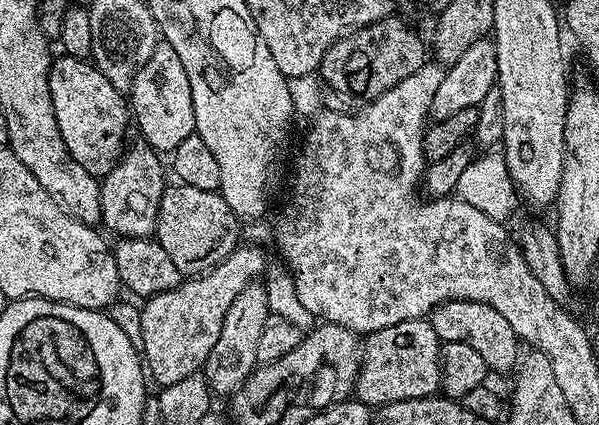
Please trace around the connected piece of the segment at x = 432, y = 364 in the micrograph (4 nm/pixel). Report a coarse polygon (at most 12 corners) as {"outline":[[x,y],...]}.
{"outline":[[430,318],[362,340],[354,398],[372,409],[435,395],[441,341]]}

